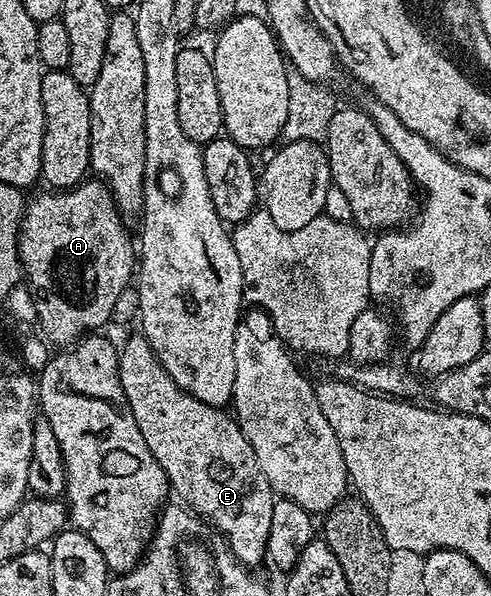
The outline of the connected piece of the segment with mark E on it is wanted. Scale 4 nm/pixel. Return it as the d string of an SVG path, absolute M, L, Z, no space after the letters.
M135 335L126 342L121 342L118 370L126 406L136 419L136 427L140 427L140 435L144 435L144 443L148 443L148 451L152 451L156 463L160 463L173 496L175 493L176 496L183 497L178 499L221 533L231 555L241 565L258 567L254 565L263 564L266 561L268 526L272 524L272 507L276 494L268 479L264 479L264 471L260 471L260 463L256 463L256 451L252 451L252 443L248 443L237 420L225 408L200 403L200 399L184 392L172 379L172 375L164 371L160 359L156 359L144 336Z

